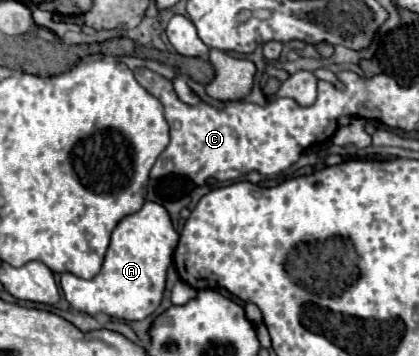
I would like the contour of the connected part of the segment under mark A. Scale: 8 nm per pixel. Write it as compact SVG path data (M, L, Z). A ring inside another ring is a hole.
M147 201L137 213L125 217L115 227L101 271L93 279L81 279L73 273L63 273L59 279L61 291L69 305L81 313L105 313L121 321L141 321L149 317L161 303L167 267L173 261L177 241L179 235L173 229L165 207Z

